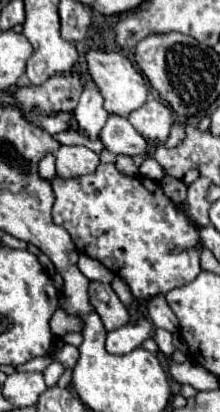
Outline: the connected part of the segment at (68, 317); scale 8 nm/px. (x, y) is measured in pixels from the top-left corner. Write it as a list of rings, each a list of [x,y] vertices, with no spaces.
[[[59,308],[57,314],[53,314],[51,326],[53,326],[53,334],[57,338],[61,338],[67,332],[81,332],[83,330],[83,320],[79,316],[69,314],[69,312],[65,312],[65,310]]]

